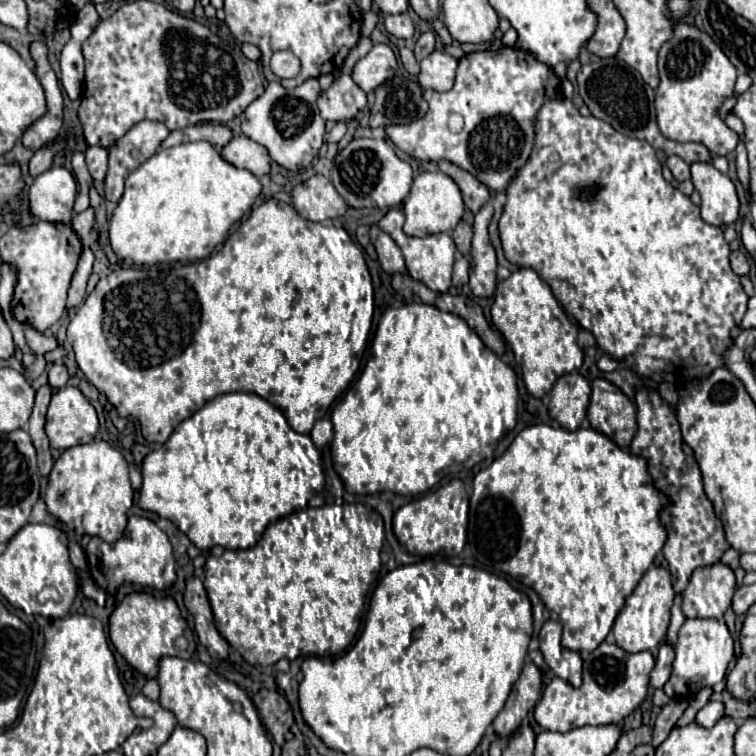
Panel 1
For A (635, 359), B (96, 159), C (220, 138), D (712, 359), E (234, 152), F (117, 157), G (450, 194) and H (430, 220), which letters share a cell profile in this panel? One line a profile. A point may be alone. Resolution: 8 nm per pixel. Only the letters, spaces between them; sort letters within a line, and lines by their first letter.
A D
B
C
E
F
G H

